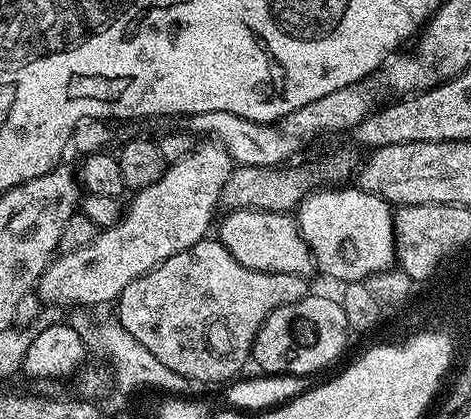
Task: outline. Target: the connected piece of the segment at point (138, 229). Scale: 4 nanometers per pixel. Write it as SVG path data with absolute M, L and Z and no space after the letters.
M210 139L196 144L189 156L170 162L153 187L140 189L132 196L135 198L131 205L129 201L118 223L98 233L89 247L52 260L39 276L37 296L40 302L44 306L58 307L118 302L121 291L125 291L133 279L208 236L207 228L211 220L212 225L216 220L215 208L220 208L223 188L232 168L231 156Z

